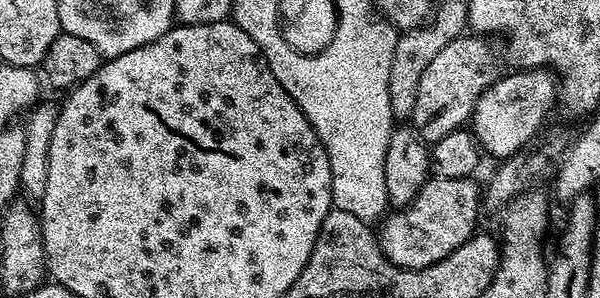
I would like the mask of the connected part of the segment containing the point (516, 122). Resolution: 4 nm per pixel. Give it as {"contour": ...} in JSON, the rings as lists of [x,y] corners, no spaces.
{"contour":[[[517,69],[514,75],[502,74],[479,97],[473,110],[471,130],[477,146],[486,156],[494,155],[497,161],[505,161],[518,153],[537,135],[545,123],[553,103],[559,99],[559,79],[548,69]]]}

